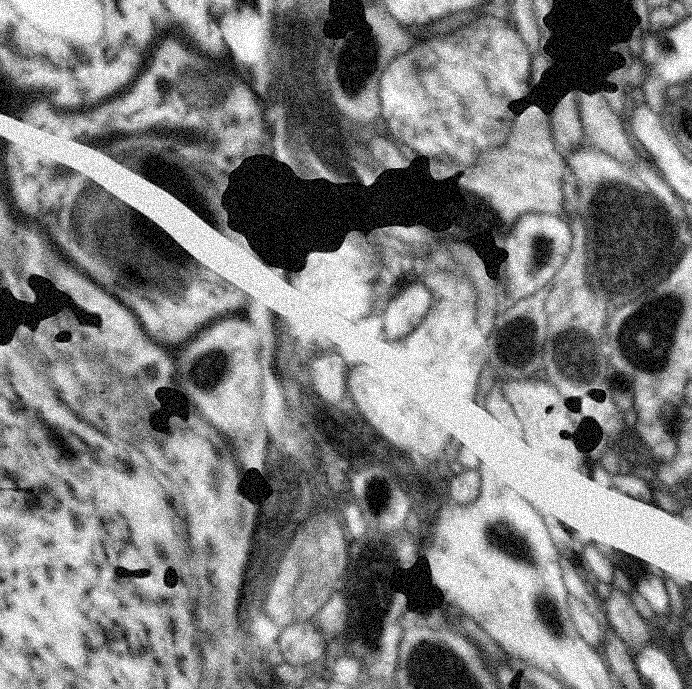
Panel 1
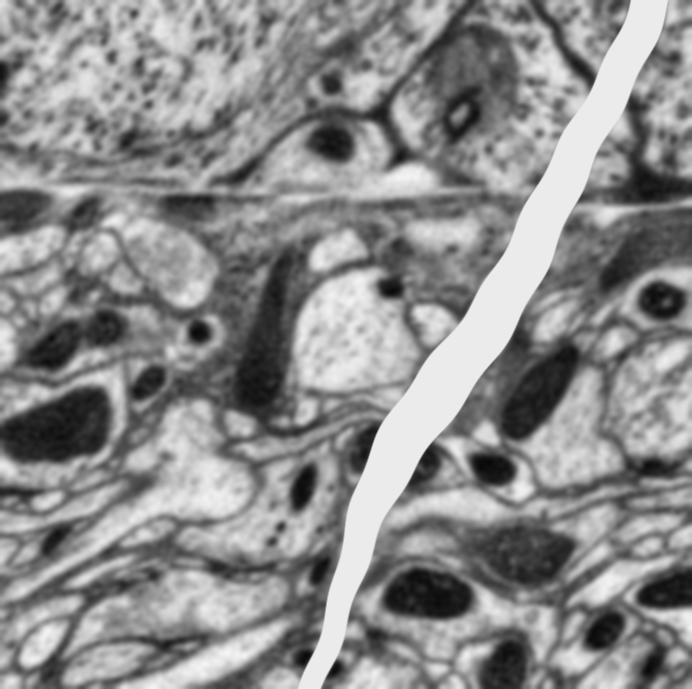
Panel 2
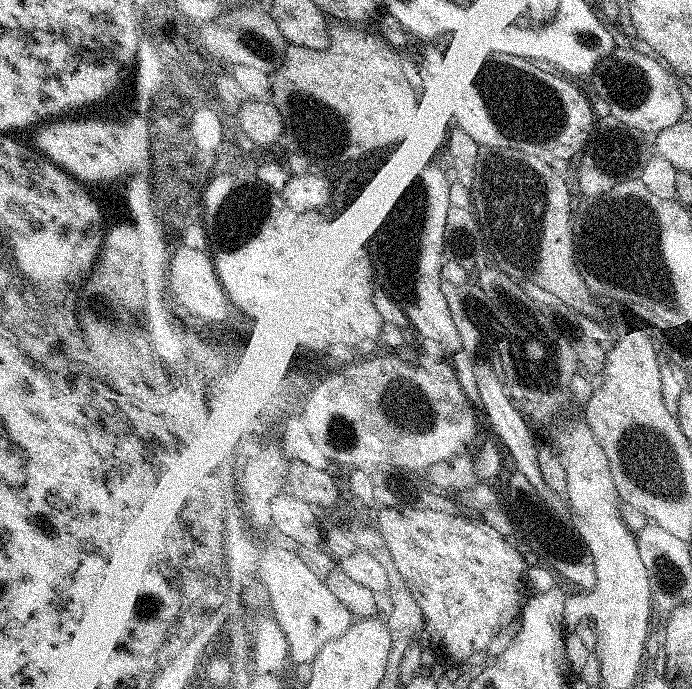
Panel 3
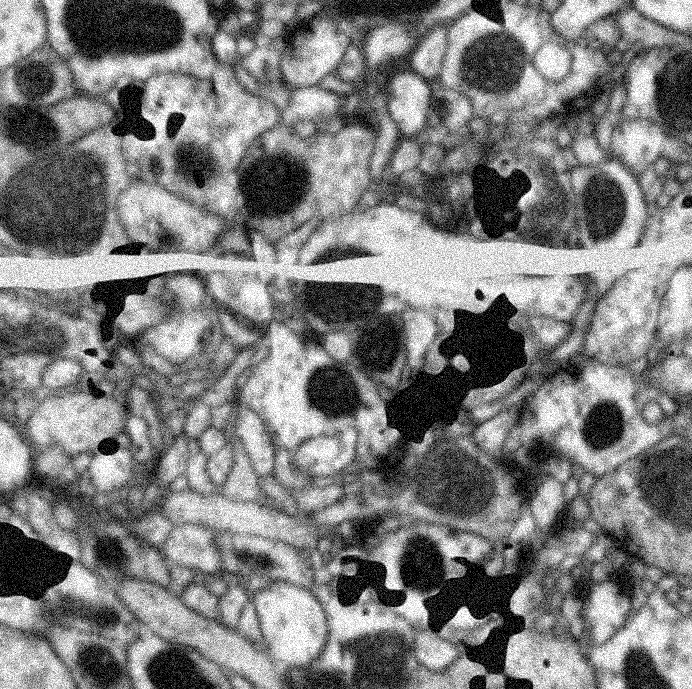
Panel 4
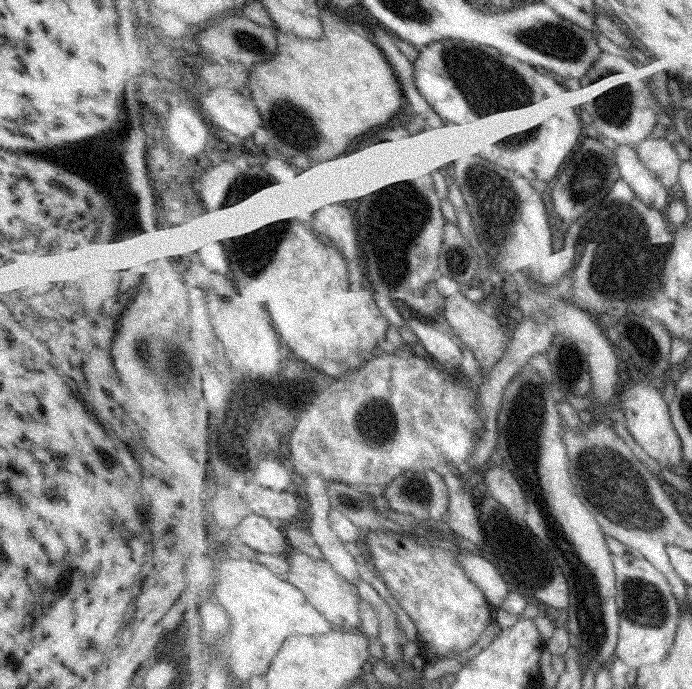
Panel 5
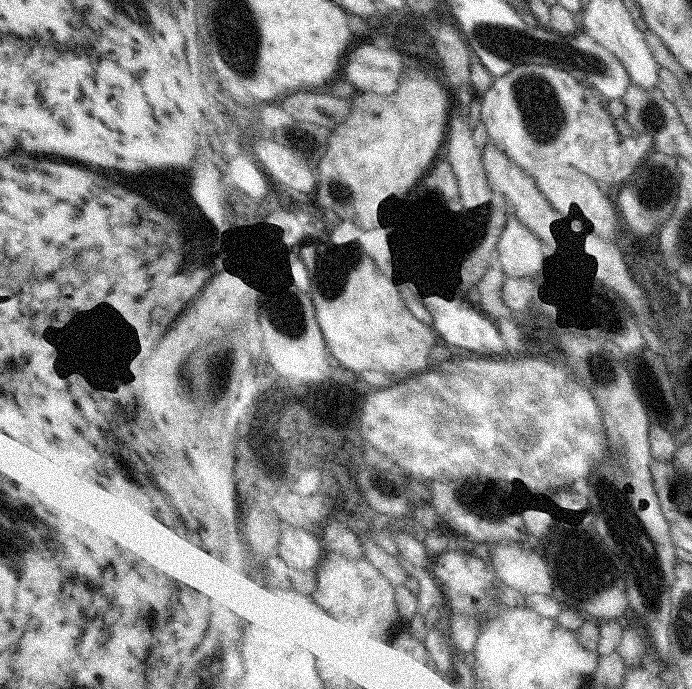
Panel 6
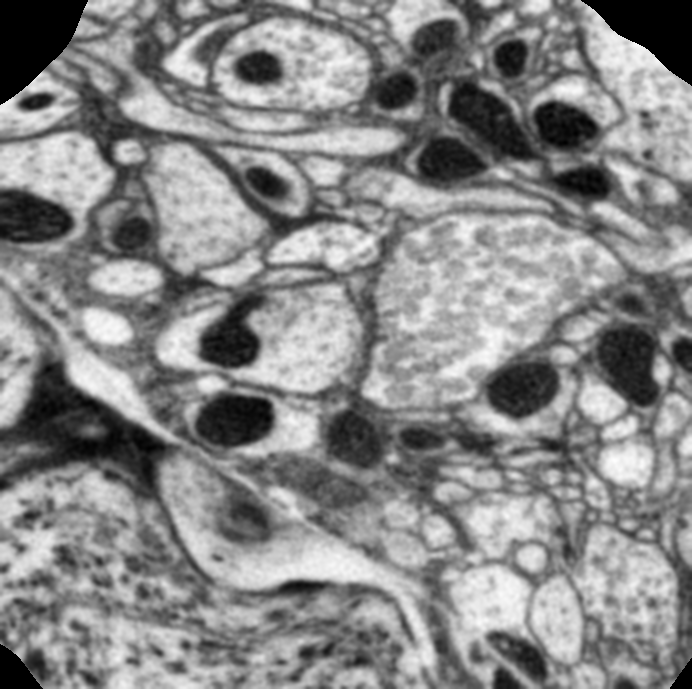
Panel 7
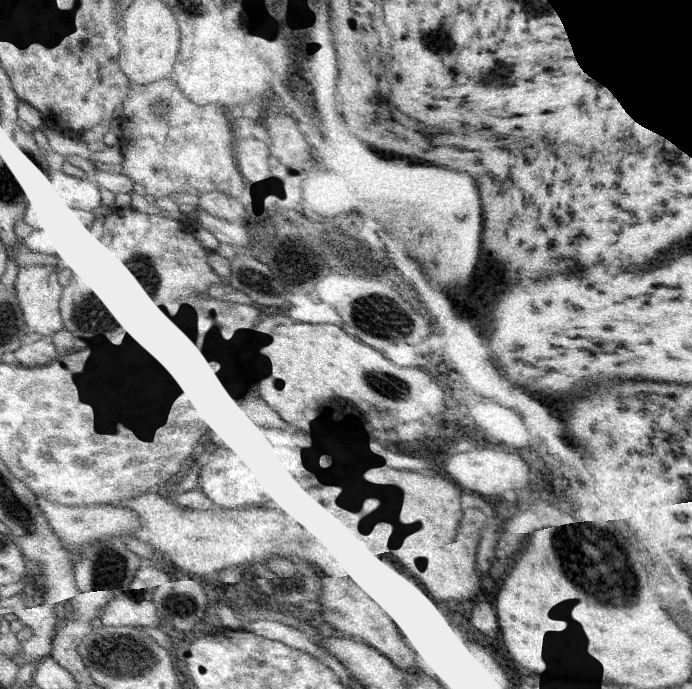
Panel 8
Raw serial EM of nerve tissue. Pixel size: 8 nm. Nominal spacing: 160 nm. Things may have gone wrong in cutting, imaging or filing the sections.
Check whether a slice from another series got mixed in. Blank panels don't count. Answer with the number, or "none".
4

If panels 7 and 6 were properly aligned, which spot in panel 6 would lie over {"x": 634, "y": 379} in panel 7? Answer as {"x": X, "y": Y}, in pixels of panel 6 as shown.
{"x": 569, "y": 582}

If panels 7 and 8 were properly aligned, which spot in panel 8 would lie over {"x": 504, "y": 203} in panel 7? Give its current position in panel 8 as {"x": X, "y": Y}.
{"x": 58, "y": 481}

